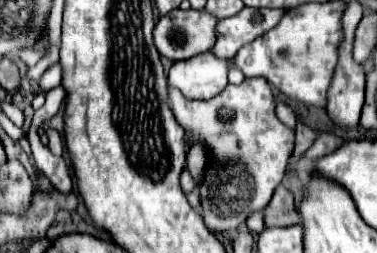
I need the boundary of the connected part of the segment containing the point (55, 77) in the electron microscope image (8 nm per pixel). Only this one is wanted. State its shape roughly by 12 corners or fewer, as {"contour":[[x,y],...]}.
{"contour":[[54,63],[42,75],[40,87],[46,91],[62,83],[62,65]]}

